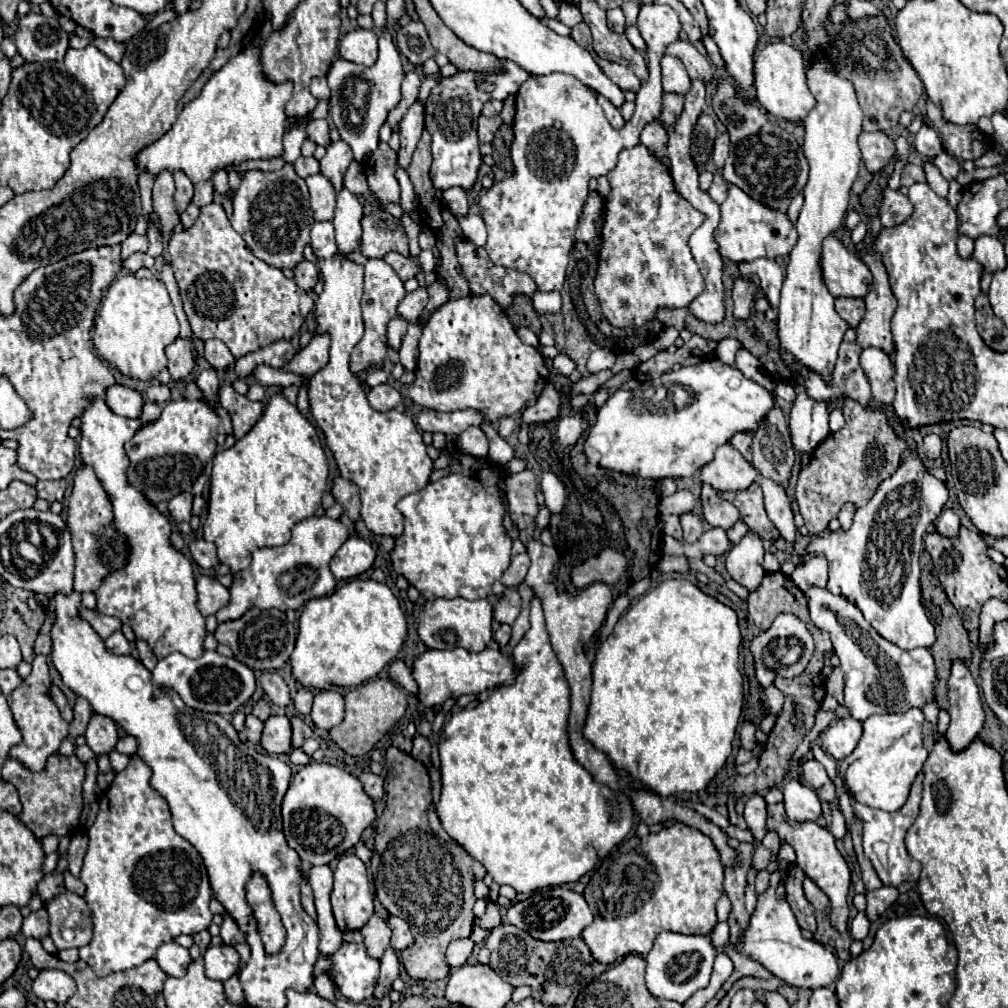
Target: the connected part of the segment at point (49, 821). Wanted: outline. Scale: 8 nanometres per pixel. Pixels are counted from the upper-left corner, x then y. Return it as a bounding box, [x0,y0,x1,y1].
[2,754,86,838]

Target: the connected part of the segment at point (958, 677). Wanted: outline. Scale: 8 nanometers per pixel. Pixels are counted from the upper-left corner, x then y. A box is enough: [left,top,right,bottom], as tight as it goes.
[946,660,984,750]

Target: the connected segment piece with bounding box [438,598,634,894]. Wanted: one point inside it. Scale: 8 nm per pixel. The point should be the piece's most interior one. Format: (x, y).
(512, 794)

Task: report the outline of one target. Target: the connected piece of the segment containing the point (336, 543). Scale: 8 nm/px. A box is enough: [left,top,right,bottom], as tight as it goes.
[216,516,348,622]

